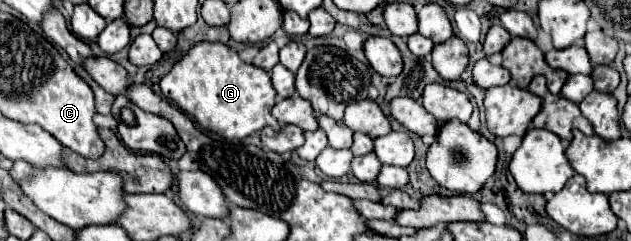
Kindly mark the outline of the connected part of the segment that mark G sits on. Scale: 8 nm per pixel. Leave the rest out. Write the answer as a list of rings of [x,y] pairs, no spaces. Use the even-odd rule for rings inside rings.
[[[199,42],[195,44],[173,68],[167,76],[159,82],[161,92],[167,100],[171,100],[179,110],[183,110],[193,122],[197,122],[203,130],[215,132],[227,140],[243,140],[253,132],[263,130],[265,126],[271,126],[273,130],[281,130],[279,122],[271,116],[271,108],[275,106],[275,90],[271,86],[269,72],[263,72],[263,68],[257,68],[253,64],[243,62],[235,50],[227,48],[221,42]]]

